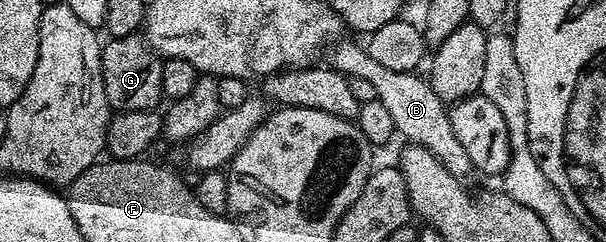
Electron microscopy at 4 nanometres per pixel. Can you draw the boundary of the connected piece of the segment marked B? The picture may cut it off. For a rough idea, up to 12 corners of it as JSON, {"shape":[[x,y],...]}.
{"shape":[[338,40],[332,68],[375,85],[397,133],[459,178],[472,172],[446,104],[416,72]]}

